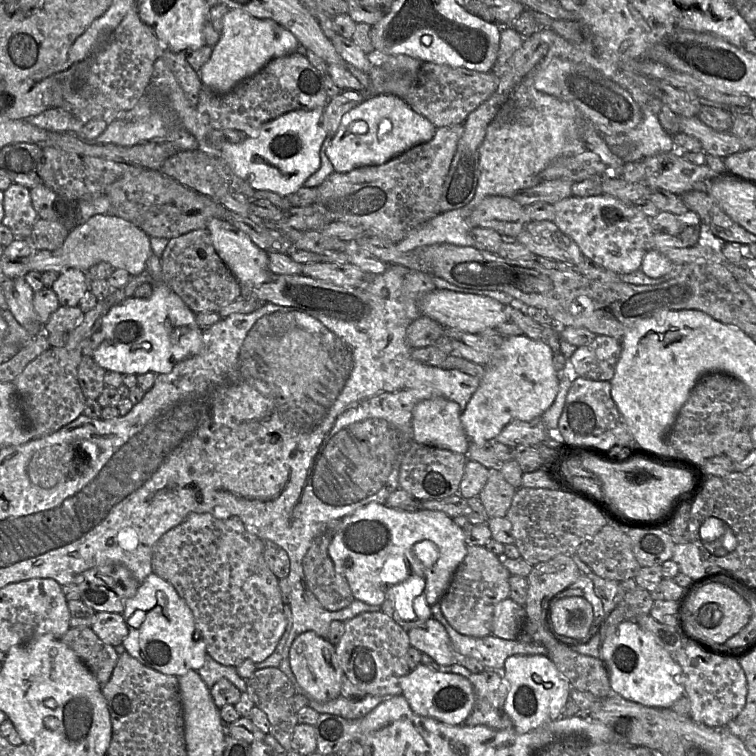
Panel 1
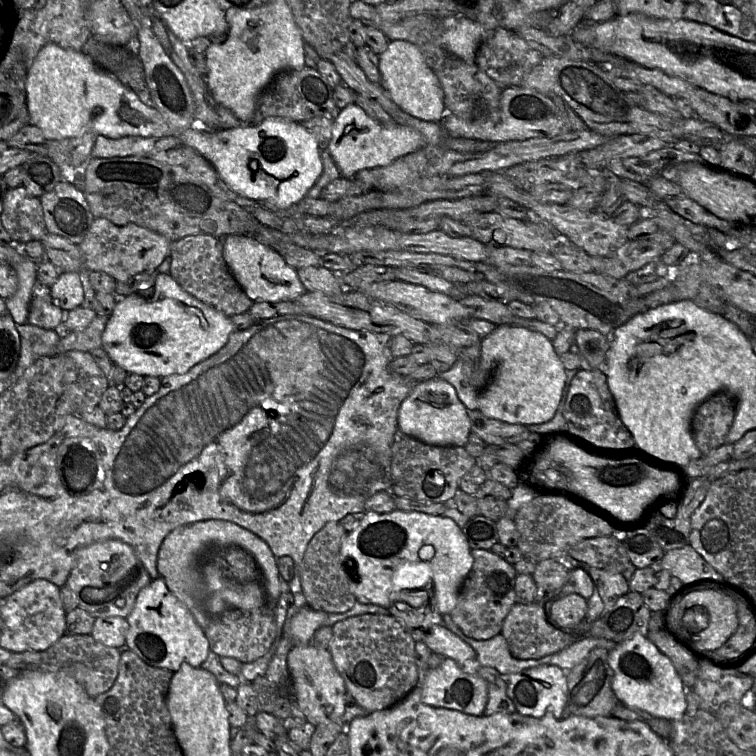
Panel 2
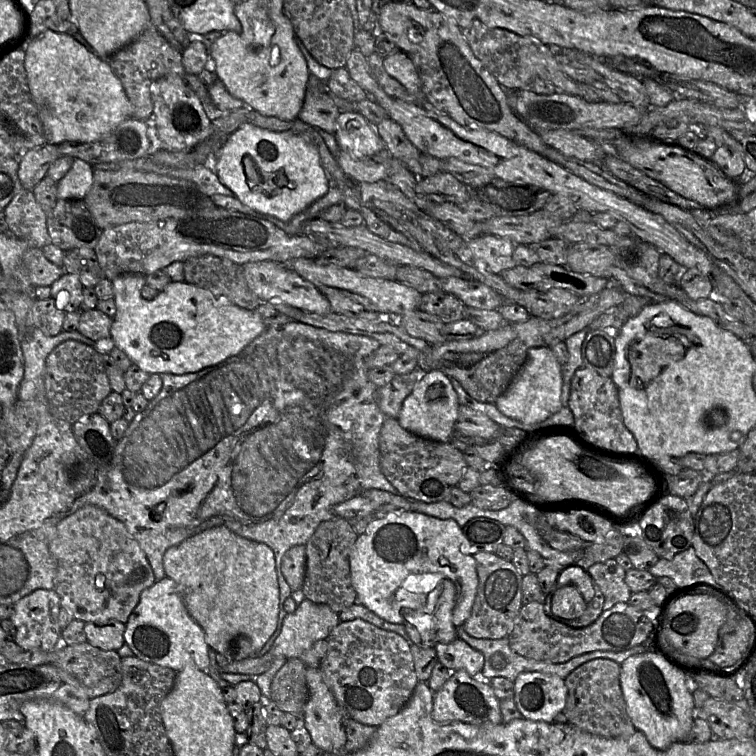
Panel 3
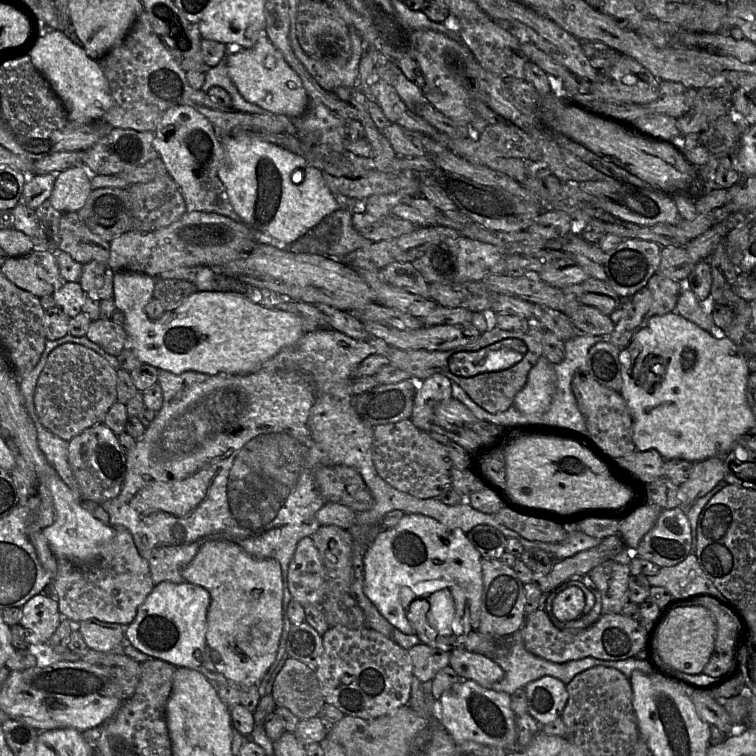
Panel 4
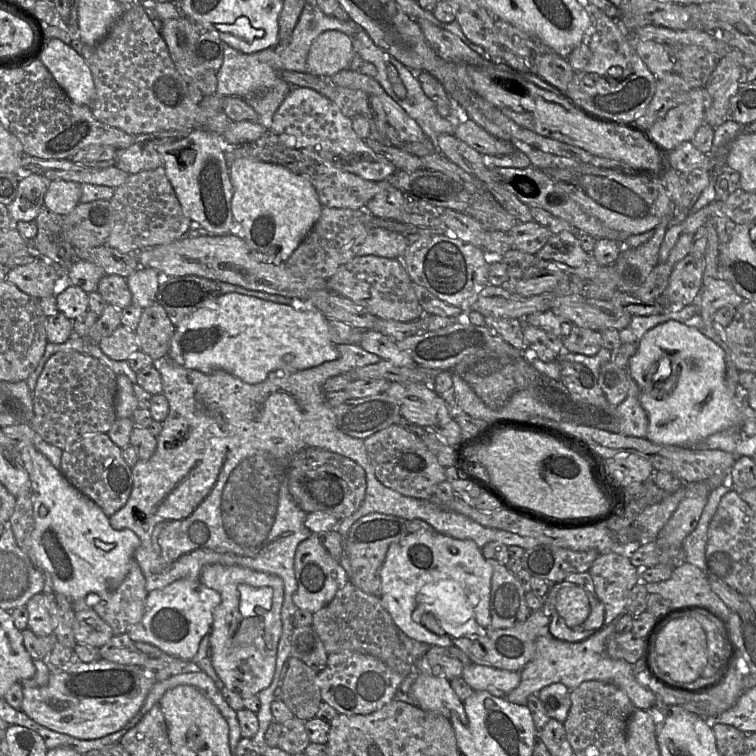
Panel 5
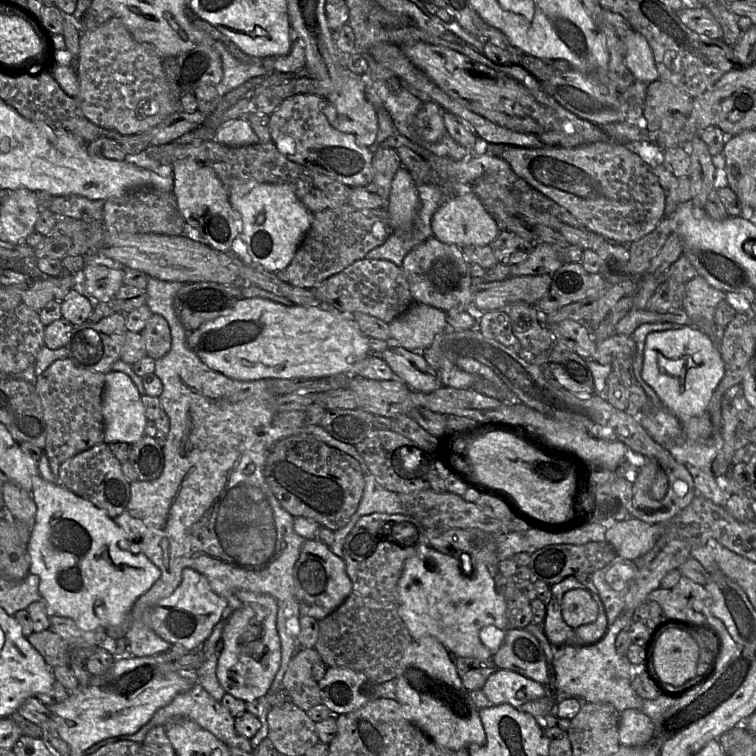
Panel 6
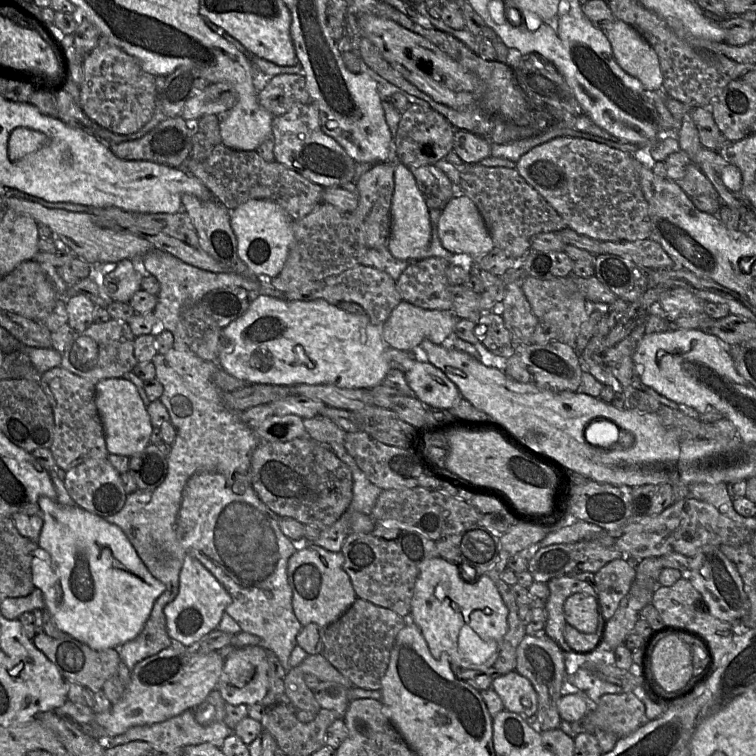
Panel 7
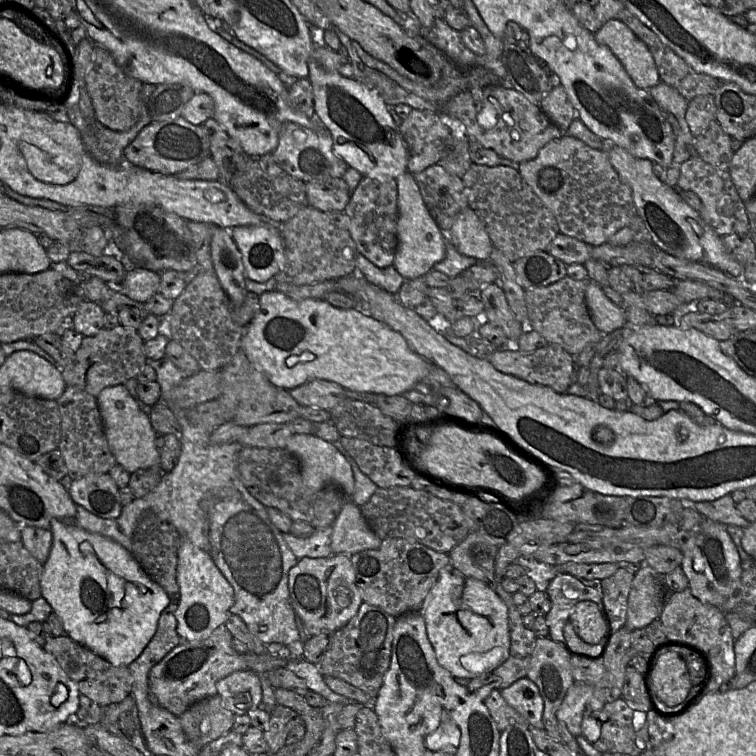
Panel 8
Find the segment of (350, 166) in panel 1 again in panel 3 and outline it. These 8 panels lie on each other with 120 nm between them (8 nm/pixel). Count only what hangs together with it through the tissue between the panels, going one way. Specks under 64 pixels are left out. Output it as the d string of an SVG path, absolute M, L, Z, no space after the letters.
M358 111L339 112L334 137L339 148L355 159L377 156L386 149L375 126Z

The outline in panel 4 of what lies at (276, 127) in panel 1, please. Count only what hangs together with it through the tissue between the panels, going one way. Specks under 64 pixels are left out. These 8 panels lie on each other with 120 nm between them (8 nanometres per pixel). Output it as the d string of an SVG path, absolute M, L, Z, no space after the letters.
M250 136L226 138L222 139L222 143L223 159L218 169L218 177L236 213L253 233L269 235L275 241L287 245L338 208L337 199L321 173L303 156Z

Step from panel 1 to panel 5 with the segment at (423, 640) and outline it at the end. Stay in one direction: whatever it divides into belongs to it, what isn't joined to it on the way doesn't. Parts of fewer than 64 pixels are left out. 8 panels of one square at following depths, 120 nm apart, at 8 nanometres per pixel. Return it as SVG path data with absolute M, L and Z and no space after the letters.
M473 662L465 666L462 677L474 691L487 691L503 698L518 687L521 680L518 671L493 668Z

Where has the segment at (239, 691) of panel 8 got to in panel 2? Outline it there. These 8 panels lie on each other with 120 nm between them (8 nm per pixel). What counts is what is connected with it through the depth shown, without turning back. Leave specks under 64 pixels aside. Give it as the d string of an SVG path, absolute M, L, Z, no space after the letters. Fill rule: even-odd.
M213 519L213 520L199 521L199 522L193 523L193 524L180 526L180 527L174 529L172 532L170 532L164 538L164 540L160 546L160 549L158 551L157 569L158 569L159 575L161 577L163 577L164 580L166 581L166 584L167 584L167 587L169 588L169 590L187 607L187 609L193 615L197 624L202 629L205 629L207 627L208 621L213 616L217 615L218 613L220 613L220 612L222 612L228 608L237 608L237 609L244 609L244 610L267 609L268 605L271 605L271 607L273 608L275 603L278 601L281 593L282 593L280 590L280 585L279 585L279 572L278 572L278 568L276 565L276 559L277 558L272 553L268 544L264 540L259 538L256 534L252 533L251 531L249 531L245 528L242 528L241 526L239 526L233 522L226 521L226 520L220 520L220 519ZM228 546L240 547L240 548L244 549L245 551L247 551L254 558L254 560L255 560L255 562L256 562L256 564L260 570L260 580L259 581L237 582L237 581L230 579L228 577L227 573L223 572L223 568L221 568L219 566L219 564L216 563L215 561L207 561L207 562L202 563L202 555L205 552L205 550L207 550L208 548L211 548L211 547L228 547Z

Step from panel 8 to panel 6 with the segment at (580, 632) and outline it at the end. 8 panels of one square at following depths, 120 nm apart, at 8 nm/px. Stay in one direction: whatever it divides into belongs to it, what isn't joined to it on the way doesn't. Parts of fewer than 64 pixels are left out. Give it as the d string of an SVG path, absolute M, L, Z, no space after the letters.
M570 589L563 595L561 614L573 629L593 623L598 616L598 607L587 589Z

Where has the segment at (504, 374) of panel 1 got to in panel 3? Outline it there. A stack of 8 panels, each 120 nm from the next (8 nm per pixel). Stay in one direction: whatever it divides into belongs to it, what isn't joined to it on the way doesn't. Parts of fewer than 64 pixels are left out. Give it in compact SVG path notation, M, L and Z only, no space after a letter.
M546 346L530 348L525 363L495 406L505 416L524 424L542 422L560 410L562 382L562 368L552 349Z

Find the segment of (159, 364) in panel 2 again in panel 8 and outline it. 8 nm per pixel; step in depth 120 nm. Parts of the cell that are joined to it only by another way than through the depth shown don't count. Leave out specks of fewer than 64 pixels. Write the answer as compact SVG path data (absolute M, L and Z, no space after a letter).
M272 290L259 296L260 309L244 328L240 349L275 386L291 390L313 379L335 382L345 390L402 395L418 383L425 384L428 362L417 354L403 335L358 308L342 309L325 299L294 300Z

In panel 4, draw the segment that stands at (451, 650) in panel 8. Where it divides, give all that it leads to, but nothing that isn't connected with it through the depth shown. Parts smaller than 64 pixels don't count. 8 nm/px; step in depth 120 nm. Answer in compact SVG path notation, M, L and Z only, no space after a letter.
M404 514L399 522L388 529L380 532L369 544L367 547L364 556L363 556L363 568L364 568L364 593L370 599L370 601L375 605L381 615L387 619L387 621L392 624L395 628L401 632L409 635L415 635L415 630L407 617L408 609L419 600L438 600L438 598L430 598L437 592L446 590L448 593L444 595L444 599L448 597L451 598L453 607L457 611L457 624L461 625L463 632L469 634L470 632L478 632L477 629L480 624L480 614L481 614L481 597L483 592L483 575L482 575L482 566L481 566L482 556L473 546L473 544L468 540L464 532L460 528L448 528L445 525L441 524L436 519L425 516L422 514Z

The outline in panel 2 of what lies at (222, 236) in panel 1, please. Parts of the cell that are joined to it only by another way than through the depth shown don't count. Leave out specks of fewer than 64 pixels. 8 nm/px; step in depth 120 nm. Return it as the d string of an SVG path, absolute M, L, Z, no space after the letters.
M231 234L222 240L223 256L232 275L253 301L296 301L307 289L300 281L297 270L288 265L272 247L255 236Z

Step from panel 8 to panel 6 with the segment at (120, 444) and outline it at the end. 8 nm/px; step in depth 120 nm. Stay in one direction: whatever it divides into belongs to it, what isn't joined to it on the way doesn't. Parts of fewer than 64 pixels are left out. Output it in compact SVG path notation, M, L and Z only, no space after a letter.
M120 371L105 375L102 414L105 432L104 442L136 443L145 435L148 421L137 387L130 377Z

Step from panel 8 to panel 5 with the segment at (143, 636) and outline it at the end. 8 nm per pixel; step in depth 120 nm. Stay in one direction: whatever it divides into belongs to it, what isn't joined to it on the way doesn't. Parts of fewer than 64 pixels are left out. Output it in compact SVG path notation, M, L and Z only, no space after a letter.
M18 443L15 448L29 475L32 490L34 528L31 540L35 565L45 575L49 575L53 590L66 596L72 603L91 593L108 592L115 588L127 575L140 545L137 535L129 529L114 529L110 525L109 516L71 485L33 443Z

